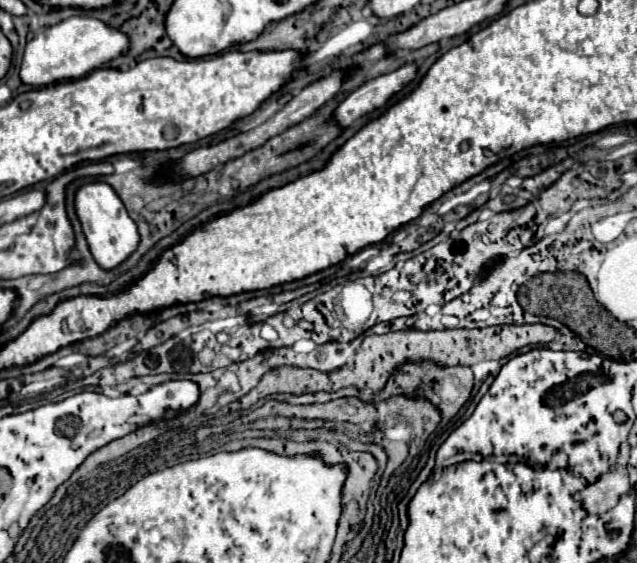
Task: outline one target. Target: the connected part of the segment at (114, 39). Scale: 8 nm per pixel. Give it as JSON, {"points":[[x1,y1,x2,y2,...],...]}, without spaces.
{"points":[[70,17,58,25,42,29,34,35,32,41,28,41,20,67,20,79,22,83,32,87,52,85,64,79,80,79,90,71,102,67,104,63,126,55,128,49,130,37,126,33,94,17]]}

